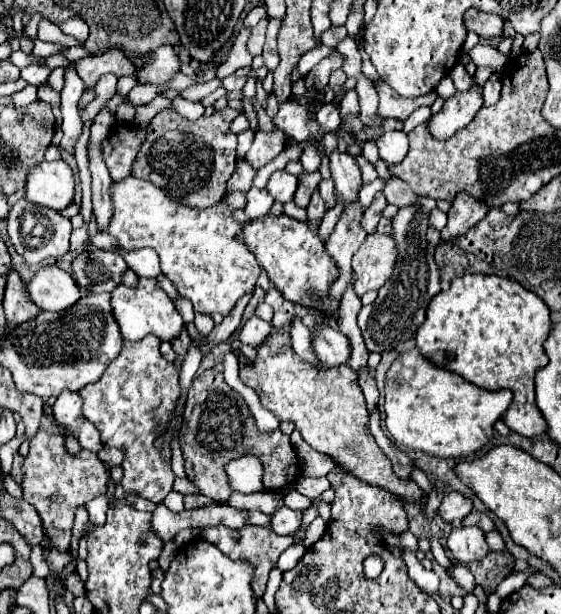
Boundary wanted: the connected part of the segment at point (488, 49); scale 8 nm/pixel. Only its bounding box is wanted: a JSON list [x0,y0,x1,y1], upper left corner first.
[469,44,508,72]

